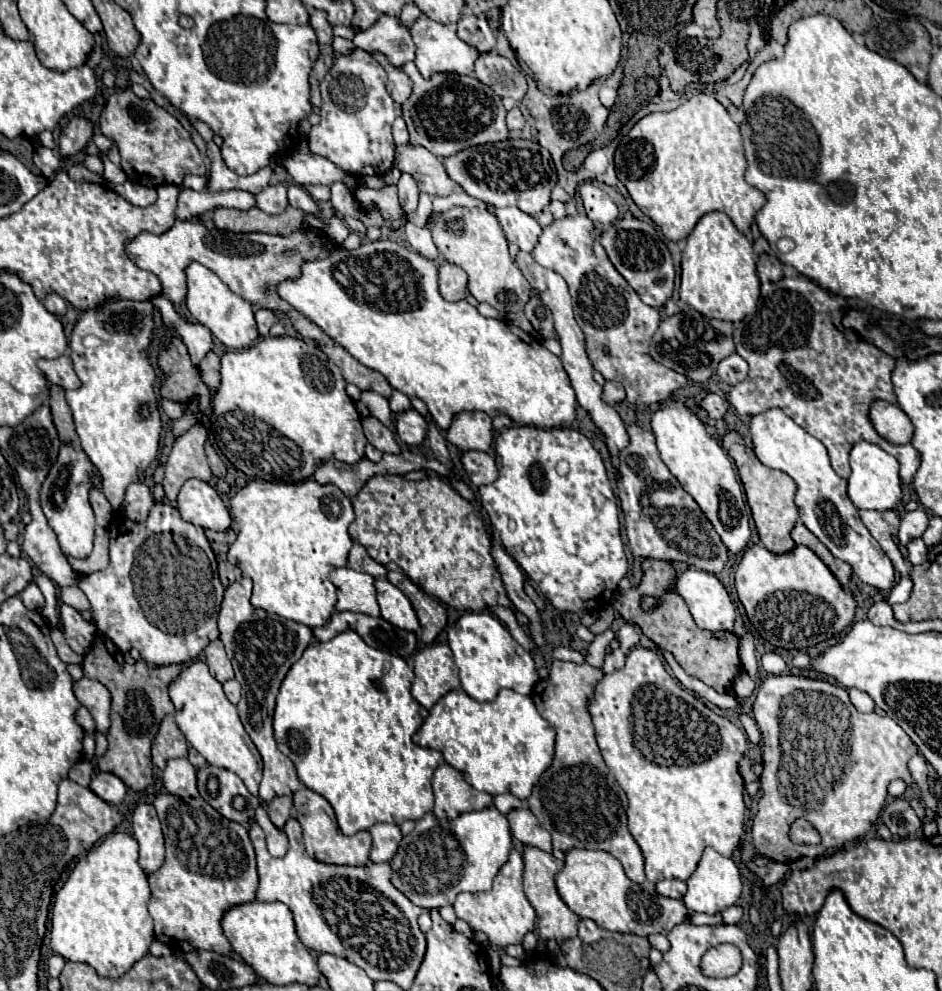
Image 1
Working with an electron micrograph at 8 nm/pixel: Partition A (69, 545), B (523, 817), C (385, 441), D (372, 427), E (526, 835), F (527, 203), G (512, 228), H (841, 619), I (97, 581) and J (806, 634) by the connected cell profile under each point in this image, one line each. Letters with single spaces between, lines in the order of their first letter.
A
B E
C D
F
G
H J
I

